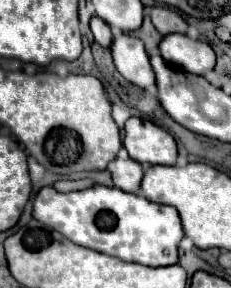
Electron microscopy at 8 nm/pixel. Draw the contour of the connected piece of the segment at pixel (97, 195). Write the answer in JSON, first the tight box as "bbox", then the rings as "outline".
{"bbox":[33,184,183,266],"outline":[[[93,184],[85,190],[61,194],[53,186],[45,186],[35,196],[33,218],[61,232],[73,244],[105,252],[125,262],[167,266],[179,260],[177,248],[183,238],[183,228],[177,210],[119,188]]]}

